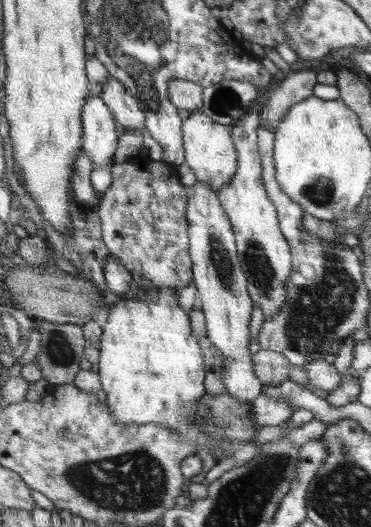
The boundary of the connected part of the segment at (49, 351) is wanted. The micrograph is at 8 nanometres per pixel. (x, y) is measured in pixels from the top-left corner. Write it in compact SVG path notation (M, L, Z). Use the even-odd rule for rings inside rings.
M43 320L34 330L42 336L40 349L36 356L34 356L34 362L36 362L36 364L40 366L40 370L42 370L42 378L52 386L73 383L73 378L81 369L80 362L85 360L83 325L74 323L58 324Z

